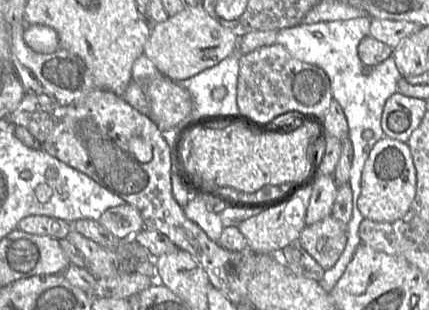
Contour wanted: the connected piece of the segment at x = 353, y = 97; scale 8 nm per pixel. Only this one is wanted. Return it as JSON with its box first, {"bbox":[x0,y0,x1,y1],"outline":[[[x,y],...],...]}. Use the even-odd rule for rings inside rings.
{"bbox":[275,16,402,293],"outline":[[[366,16],[314,24],[301,23],[291,28],[278,30],[275,43],[283,45],[295,59],[315,65],[327,74],[332,98],[343,109],[348,124],[348,139],[353,146],[353,160],[348,181],[353,194],[352,216],[347,225],[347,242],[342,254],[319,280],[320,286],[327,293],[334,288],[351,261],[356,248],[362,243],[359,237],[359,226],[364,217],[358,208],[362,170],[372,148],[384,137],[381,127],[383,108],[387,99],[398,92],[397,85],[402,77],[392,56],[372,68],[371,74],[362,73],[364,64],[358,56],[358,45],[364,37],[369,35],[371,19]]]}

